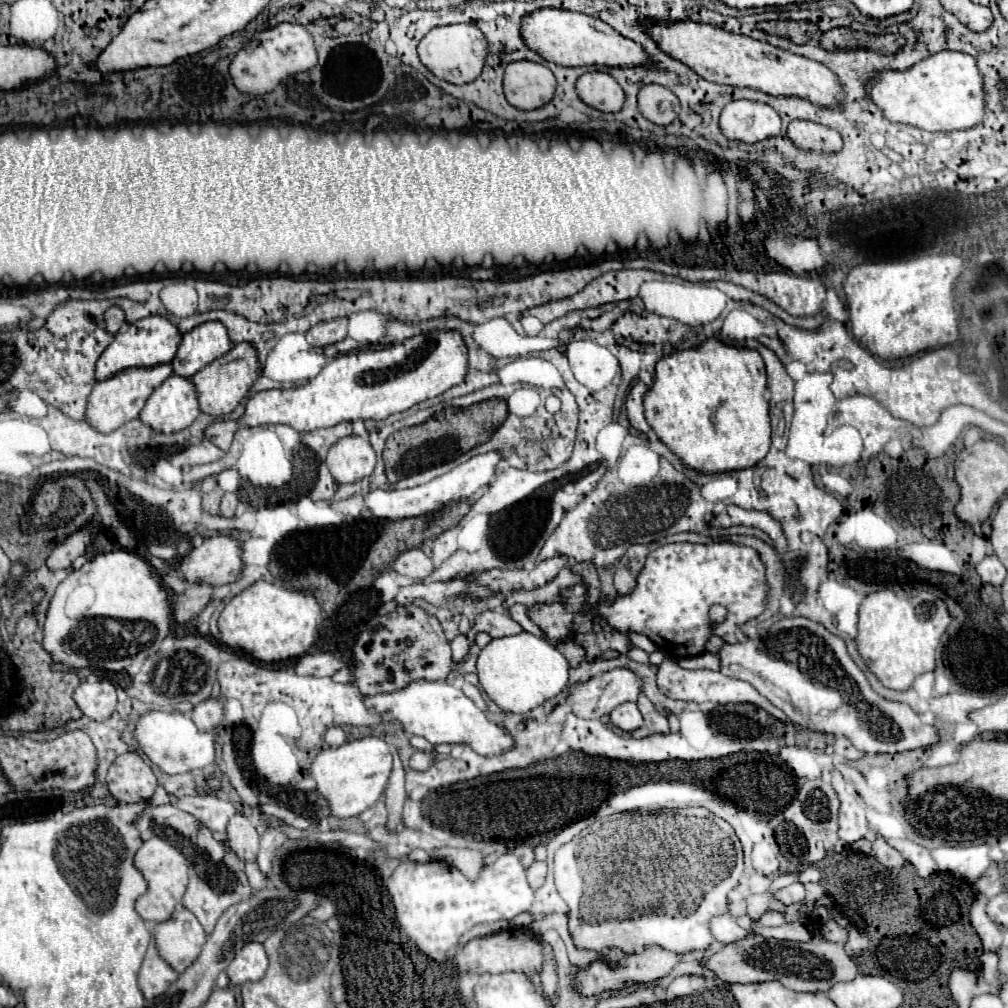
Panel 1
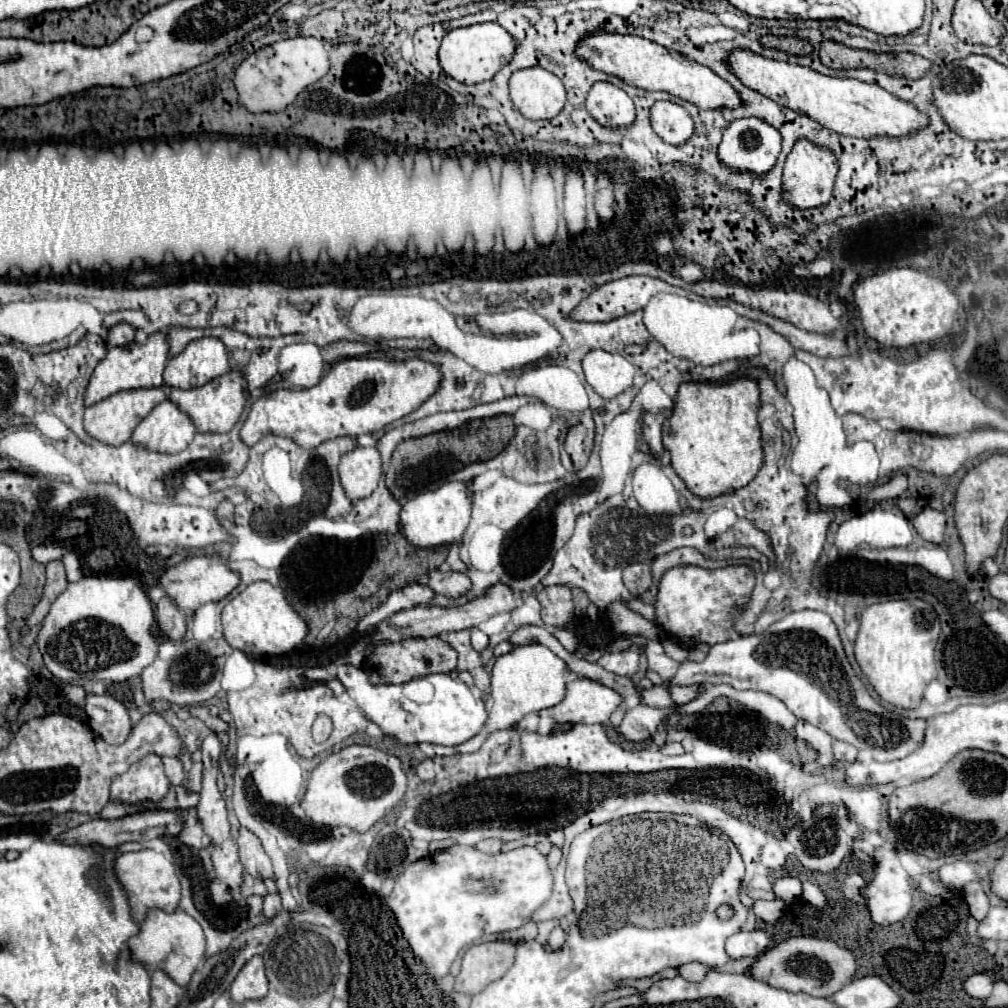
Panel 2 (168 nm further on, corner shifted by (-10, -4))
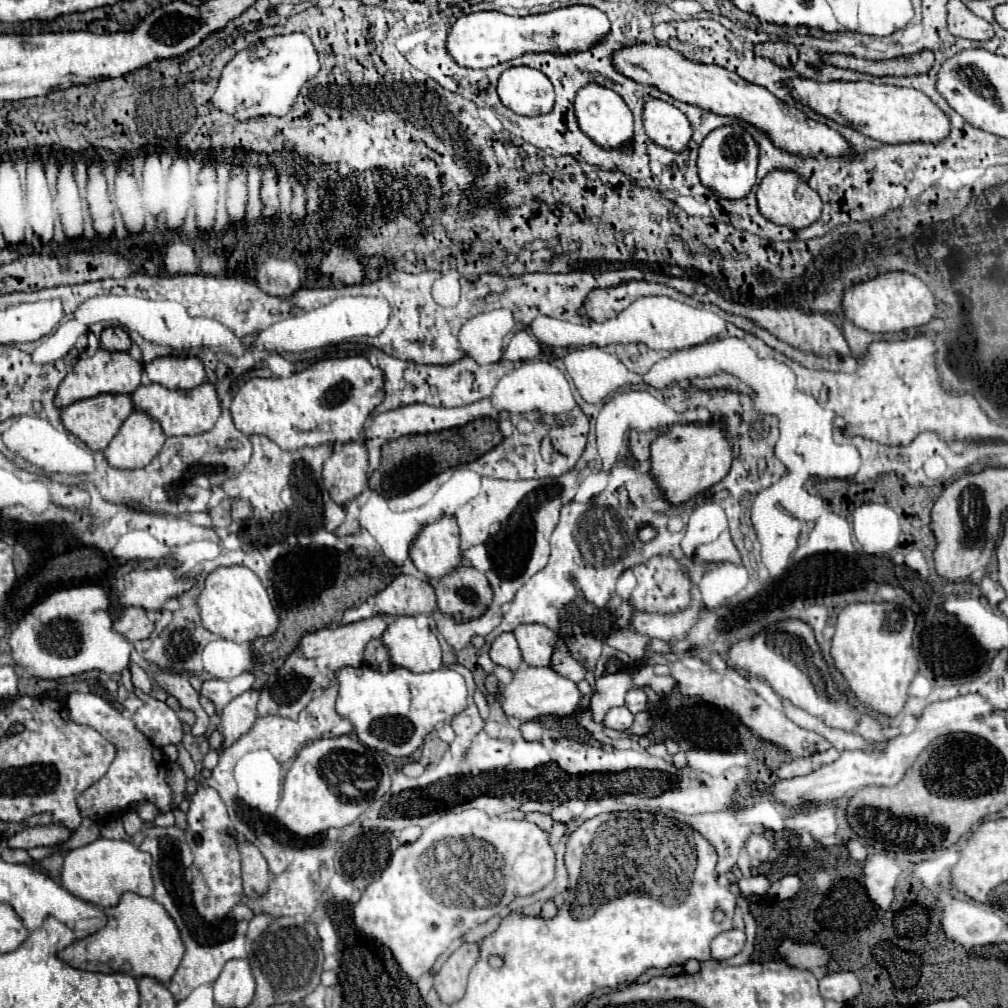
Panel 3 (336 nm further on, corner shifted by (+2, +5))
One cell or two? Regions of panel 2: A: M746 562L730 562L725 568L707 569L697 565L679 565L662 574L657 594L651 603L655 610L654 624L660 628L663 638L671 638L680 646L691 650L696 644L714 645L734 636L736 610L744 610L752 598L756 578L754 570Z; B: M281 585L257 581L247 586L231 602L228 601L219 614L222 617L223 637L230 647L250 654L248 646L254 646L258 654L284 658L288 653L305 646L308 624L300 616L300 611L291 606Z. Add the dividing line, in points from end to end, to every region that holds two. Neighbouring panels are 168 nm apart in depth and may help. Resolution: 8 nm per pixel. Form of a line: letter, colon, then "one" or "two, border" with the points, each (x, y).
A: one
B: one

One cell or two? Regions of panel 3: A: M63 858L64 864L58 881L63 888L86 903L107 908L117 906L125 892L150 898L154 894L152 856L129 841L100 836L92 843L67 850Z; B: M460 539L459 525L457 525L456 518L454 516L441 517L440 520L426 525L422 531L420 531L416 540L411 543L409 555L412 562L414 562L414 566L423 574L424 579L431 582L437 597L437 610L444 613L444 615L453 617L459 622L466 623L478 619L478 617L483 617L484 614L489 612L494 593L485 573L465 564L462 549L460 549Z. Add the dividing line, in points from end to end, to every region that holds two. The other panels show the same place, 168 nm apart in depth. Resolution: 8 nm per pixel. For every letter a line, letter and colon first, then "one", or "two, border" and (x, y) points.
A: one
B: two, border (465, 564), (457, 566), (441, 578), (435, 578), (430, 581)

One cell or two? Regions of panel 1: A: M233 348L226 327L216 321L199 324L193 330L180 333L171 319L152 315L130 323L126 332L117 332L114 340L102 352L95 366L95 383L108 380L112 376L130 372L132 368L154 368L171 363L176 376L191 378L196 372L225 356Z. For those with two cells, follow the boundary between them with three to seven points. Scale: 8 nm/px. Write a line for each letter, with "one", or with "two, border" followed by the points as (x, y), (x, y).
A: two, border (183, 333), (176, 348), (171, 362)

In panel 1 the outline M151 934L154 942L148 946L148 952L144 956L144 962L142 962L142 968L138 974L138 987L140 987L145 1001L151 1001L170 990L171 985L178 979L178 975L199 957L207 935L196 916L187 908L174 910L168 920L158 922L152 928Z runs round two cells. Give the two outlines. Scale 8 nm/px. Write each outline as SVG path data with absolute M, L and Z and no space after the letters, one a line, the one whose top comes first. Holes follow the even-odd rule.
M187 908L174 910L174 913L169 916L168 920L158 922L152 928L151 934L161 960L164 960L165 964L170 965L178 975L183 973L184 969L188 968L199 957L207 935L204 933L204 929L202 929L196 916L189 912Z
M155 942L148 946L148 952L144 956L142 968L138 974L138 987L144 995L145 1001L151 1001L157 996L162 996L170 990L171 985L178 979L178 974L173 968L165 964L158 955Z

